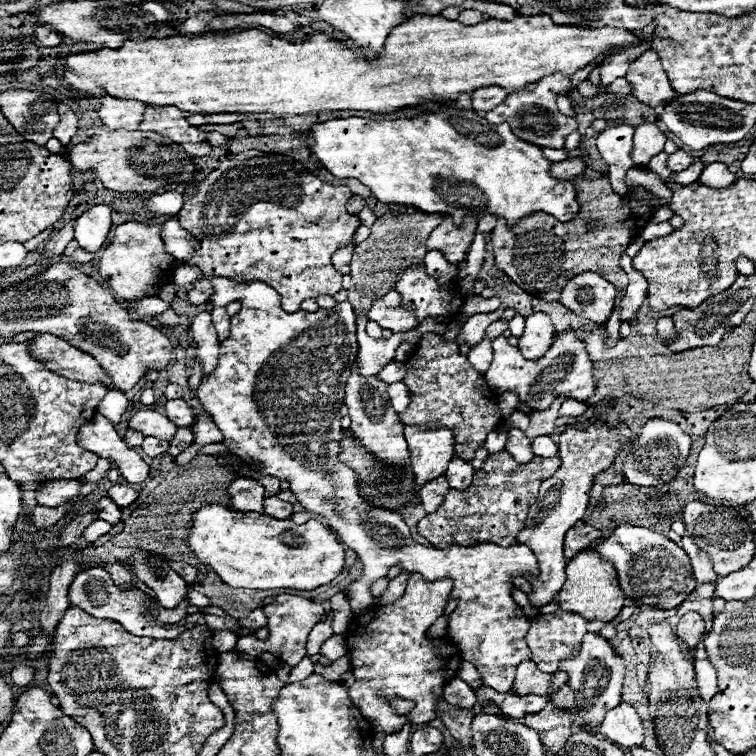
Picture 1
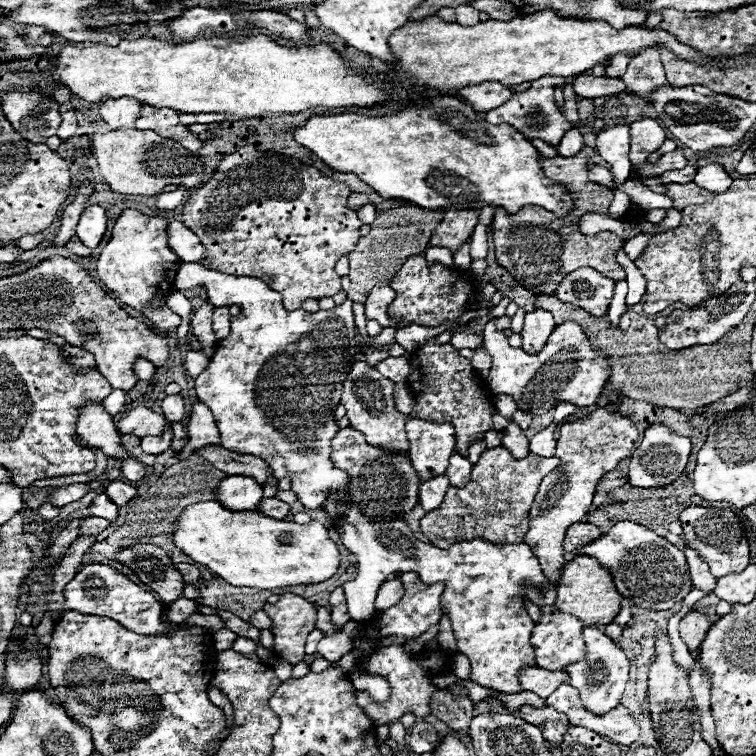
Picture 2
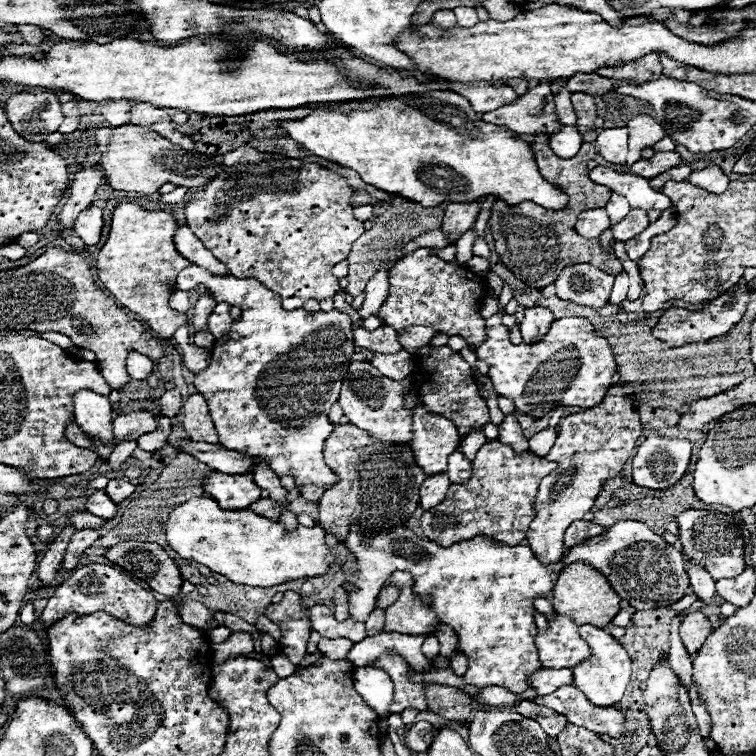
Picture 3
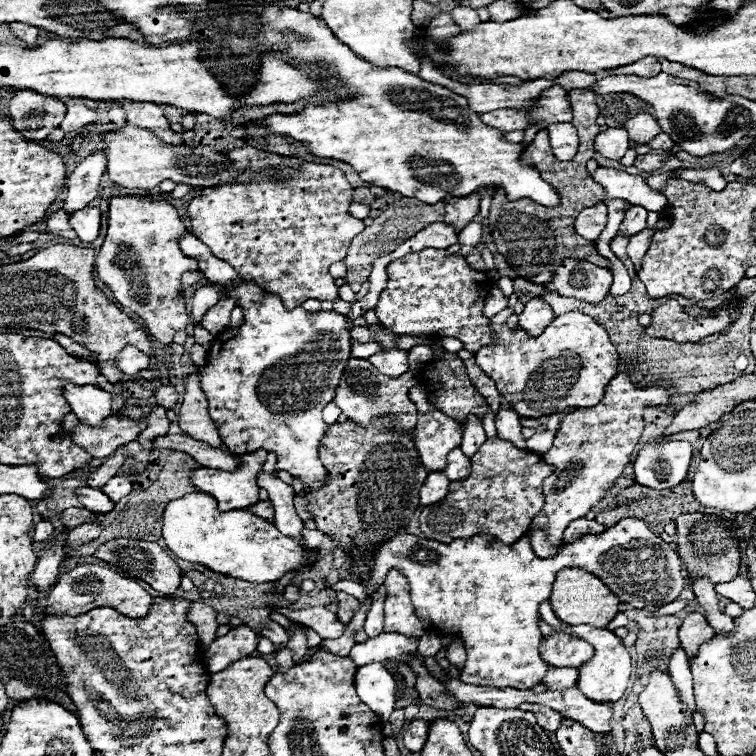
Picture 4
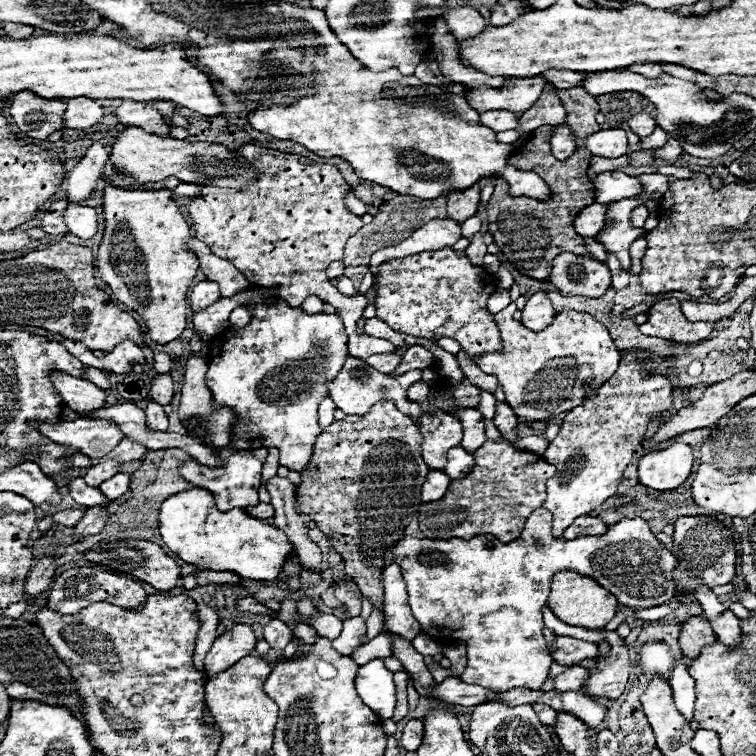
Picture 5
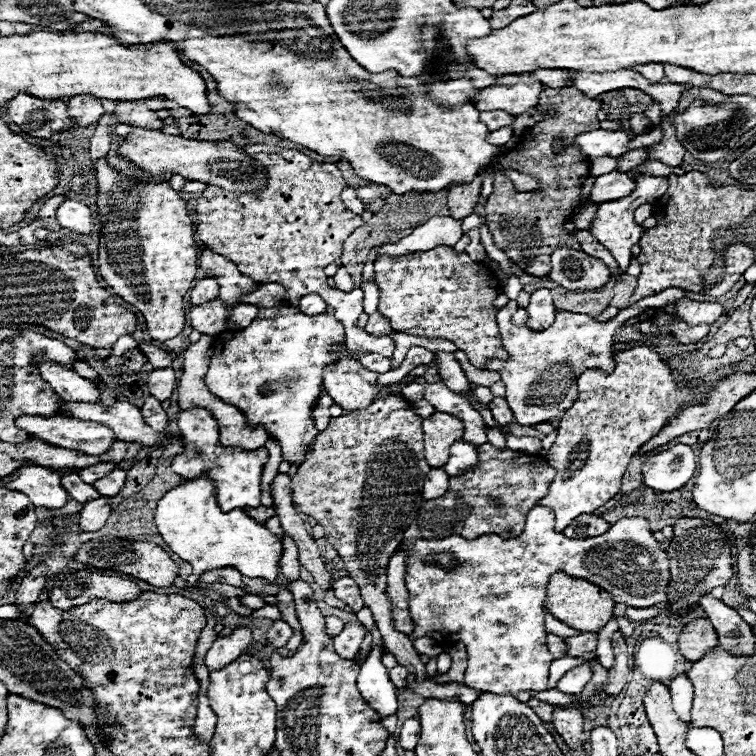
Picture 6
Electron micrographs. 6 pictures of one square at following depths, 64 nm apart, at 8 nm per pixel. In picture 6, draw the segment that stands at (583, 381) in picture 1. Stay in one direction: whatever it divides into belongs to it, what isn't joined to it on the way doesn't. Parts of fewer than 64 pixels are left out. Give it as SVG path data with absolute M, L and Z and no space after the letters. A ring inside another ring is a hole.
M670 288L656 296L638 300L630 308L622 308L618 316L614 316L608 322L596 322L588 314L558 312L556 322L550 328L538 332L524 326L500 326L504 350L510 354L510 362L492 360L486 366L486 370L498 372L502 376L502 382L506 384L506 400L514 412L514 420L520 426L536 426L542 422L550 422L574 404L578 396L576 378L582 374L582 370L614 370L613 338L614 332L618 330L618 326L622 326L622 322L634 318L638 312L644 312L648 308L664 308L666 304L676 302L680 298L686 298L686 292L682 288Z

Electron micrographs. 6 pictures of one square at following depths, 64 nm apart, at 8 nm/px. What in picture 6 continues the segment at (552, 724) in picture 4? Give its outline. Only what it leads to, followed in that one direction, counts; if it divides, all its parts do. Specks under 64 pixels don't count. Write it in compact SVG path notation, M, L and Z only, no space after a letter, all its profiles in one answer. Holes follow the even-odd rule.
M530 698L530 700L528 700L528 706L534 708L536 714L538 714L544 722L550 722L550 720L552 720L552 710L554 710L554 708L552 708L548 702L542 702L542 700L538 700L538 698Z

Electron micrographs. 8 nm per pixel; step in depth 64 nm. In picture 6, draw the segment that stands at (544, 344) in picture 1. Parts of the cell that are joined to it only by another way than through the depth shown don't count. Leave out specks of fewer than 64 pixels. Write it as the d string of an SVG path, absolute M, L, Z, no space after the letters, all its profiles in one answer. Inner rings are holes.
M540 288L532 294L530 298L530 304L526 306L528 310L528 326L532 330L544 330L546 326L550 326L550 322L554 322L554 316L556 316L556 308L552 304L552 296L550 296L550 290L548 288Z

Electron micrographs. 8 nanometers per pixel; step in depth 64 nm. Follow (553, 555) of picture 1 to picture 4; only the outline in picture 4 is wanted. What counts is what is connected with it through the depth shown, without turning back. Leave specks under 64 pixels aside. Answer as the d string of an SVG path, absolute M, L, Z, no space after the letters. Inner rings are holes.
M618 372L604 390L604 398L592 408L578 408L564 416L554 444L542 454L544 462L556 466L554 474L544 480L544 514L548 516L546 528L536 528L530 534L534 552L540 558L550 558L554 548L562 544L566 526L586 516L622 476L624 466L630 462L634 446L638 444L644 428L644 410L668 404L668 390L664 386L634 386L630 372Z

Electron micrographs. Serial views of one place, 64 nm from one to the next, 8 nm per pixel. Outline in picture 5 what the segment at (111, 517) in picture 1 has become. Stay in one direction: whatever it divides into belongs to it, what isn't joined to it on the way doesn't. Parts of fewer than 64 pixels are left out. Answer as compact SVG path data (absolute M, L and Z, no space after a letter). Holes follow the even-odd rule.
M72 478L68 482L68 490L70 490L70 496L82 506L106 506L108 504L108 498L102 496L98 488L88 486L84 478Z

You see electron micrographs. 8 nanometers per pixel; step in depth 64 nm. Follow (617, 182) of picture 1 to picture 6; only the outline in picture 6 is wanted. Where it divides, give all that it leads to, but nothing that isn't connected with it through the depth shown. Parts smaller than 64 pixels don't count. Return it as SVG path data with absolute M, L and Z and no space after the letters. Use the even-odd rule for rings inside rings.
M592 130L586 134L578 134L574 138L574 146L578 146L578 150L582 154L586 154L590 160L602 158L602 156L618 158L628 152L628 136L622 130L618 130L618 132Z

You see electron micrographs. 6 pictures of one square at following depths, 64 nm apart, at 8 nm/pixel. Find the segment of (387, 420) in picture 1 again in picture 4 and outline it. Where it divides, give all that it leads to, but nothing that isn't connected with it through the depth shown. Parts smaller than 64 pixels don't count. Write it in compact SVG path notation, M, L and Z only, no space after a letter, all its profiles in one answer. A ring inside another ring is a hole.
M350 358L342 372L342 378L338 382L338 388L334 394L334 404L348 418L352 418L354 422L358 422L362 426L366 426L378 414L394 414L398 418L398 430L408 432L416 426L416 418L418 418L416 406L408 400L408 390L416 384L418 384L416 370L408 370L406 374L402 374L402 378L386 378L386 376L378 374L378 370L374 370L374 366L370 366L368 360Z

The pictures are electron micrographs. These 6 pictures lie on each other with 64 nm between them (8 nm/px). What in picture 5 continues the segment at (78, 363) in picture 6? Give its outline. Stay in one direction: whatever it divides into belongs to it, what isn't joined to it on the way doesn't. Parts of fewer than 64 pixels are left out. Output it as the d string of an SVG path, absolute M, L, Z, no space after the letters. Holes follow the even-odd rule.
M88 368L88 370L84 370L84 376L86 376L90 382L94 382L96 386L102 386L104 390L110 388L110 382L108 382L106 374L104 374L102 370L98 370L98 368Z

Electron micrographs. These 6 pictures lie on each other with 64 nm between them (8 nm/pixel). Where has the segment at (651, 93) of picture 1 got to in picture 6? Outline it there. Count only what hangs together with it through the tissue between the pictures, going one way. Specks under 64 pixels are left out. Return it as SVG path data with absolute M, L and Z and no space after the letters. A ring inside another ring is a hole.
M642 64L633 66L631 70L640 72L644 78L648 78L650 82L660 82L664 78L664 66L662 64Z

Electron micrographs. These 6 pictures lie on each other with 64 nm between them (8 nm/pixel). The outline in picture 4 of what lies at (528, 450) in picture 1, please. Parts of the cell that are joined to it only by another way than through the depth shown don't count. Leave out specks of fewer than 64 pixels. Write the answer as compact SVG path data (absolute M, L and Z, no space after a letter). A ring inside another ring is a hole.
M498 408L498 414L496 414L496 428L498 428L498 436L502 440L510 440L514 442L514 446L518 446L520 450L526 448L526 442L524 442L524 436L522 436L522 426L520 426L520 416L514 414L512 408Z

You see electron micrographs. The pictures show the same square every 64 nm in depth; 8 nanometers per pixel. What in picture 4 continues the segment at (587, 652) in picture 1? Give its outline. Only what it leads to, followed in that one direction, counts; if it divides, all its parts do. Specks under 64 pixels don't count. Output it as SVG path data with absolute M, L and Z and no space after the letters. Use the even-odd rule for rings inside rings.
M576 625L569 626L570 634L574 634L586 642L590 642L594 648L596 648L596 654L592 660L586 662L586 672L580 672L580 678L578 678L578 688L594 702L616 702L624 696L624 690L628 686L628 678L630 678L630 654L628 650L624 648L622 640L606 630L606 628L592 628L588 625Z

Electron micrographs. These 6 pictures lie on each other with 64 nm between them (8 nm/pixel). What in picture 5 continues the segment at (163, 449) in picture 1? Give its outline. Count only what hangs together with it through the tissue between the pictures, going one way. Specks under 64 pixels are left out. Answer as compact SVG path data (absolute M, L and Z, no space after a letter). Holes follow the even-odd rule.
M150 400L148 406L144 408L144 412L146 412L146 422L148 422L150 430L162 430L164 432L168 428L169 422L166 418L166 412L162 410L162 406L158 402Z

